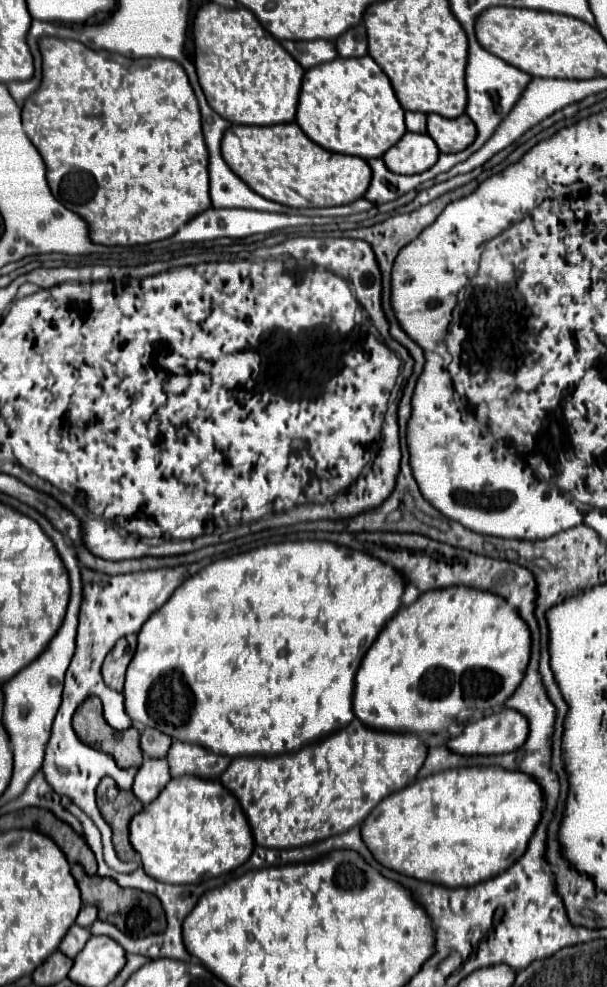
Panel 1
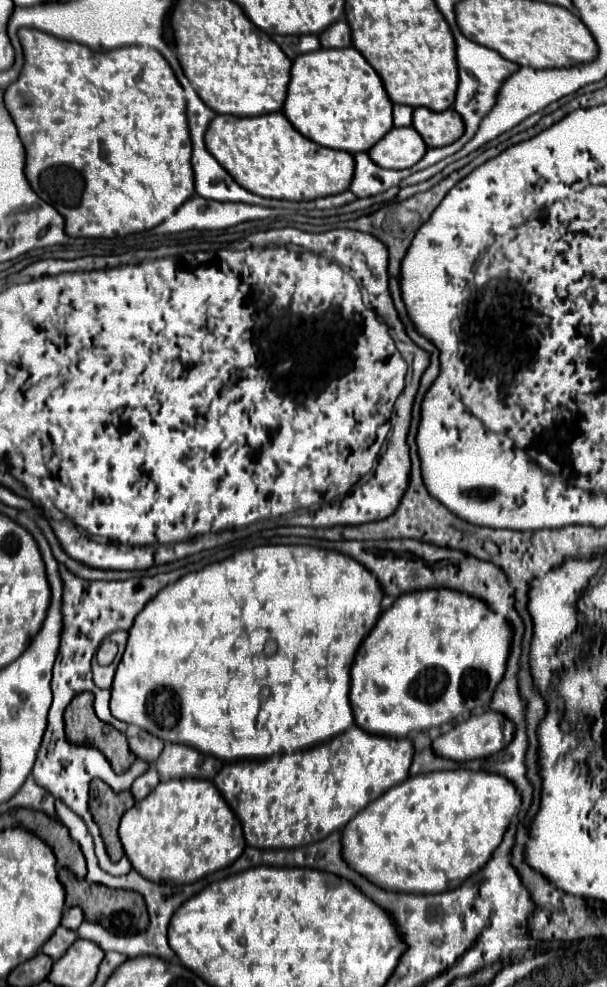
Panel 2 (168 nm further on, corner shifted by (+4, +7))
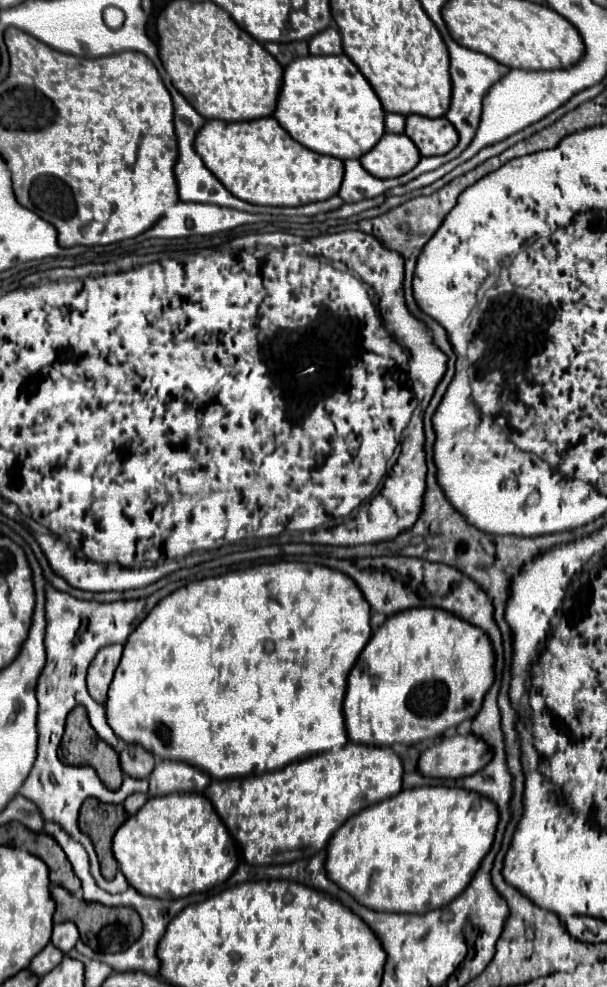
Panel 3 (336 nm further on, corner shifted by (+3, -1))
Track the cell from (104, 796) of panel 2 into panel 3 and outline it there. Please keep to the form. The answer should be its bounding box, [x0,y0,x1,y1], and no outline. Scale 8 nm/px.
[78,798,128,878]

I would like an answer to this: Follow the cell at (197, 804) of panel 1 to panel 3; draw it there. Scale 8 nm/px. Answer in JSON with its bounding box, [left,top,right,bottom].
[114,794,240,898]

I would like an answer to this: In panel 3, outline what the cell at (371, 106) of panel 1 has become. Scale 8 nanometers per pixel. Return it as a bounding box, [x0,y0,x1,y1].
[274,56,384,160]

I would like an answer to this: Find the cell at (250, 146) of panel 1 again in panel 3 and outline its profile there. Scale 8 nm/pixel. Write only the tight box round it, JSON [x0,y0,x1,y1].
[196,118,344,206]

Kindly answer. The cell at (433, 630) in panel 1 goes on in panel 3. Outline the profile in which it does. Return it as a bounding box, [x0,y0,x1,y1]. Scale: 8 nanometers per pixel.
[344,608,494,746]

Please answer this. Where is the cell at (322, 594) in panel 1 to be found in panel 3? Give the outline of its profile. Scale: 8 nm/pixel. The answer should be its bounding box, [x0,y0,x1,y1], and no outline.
[106,562,372,778]

